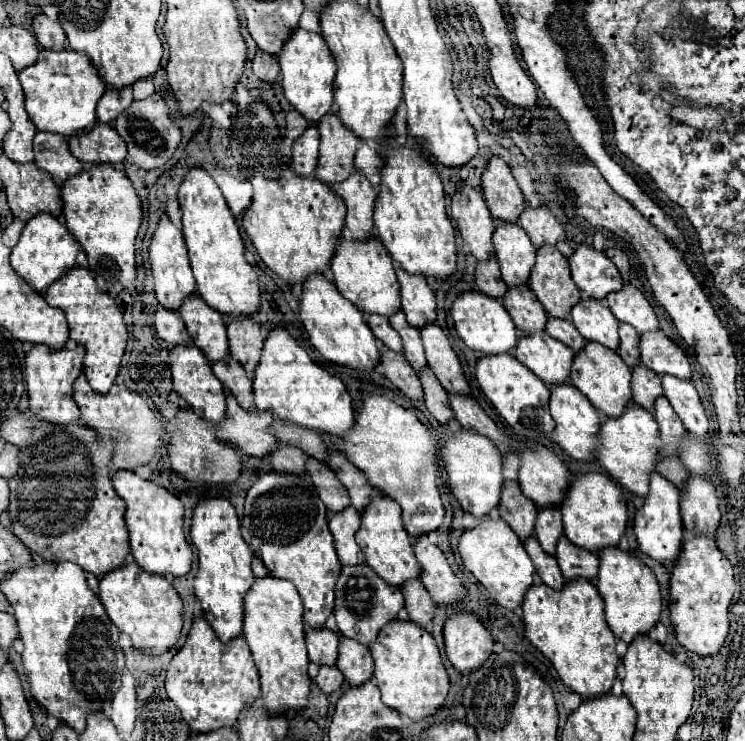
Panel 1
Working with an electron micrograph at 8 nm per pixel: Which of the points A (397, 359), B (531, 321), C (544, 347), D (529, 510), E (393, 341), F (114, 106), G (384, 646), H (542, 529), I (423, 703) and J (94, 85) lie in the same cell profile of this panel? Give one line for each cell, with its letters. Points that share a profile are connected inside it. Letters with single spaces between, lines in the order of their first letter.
A
B
C
D
E
F
G I
H
J

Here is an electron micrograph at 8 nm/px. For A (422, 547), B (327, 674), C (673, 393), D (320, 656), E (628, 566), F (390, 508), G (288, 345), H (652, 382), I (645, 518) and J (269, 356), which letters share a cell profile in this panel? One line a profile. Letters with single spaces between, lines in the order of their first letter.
A
B
C
D
E
F
G J
H
I

